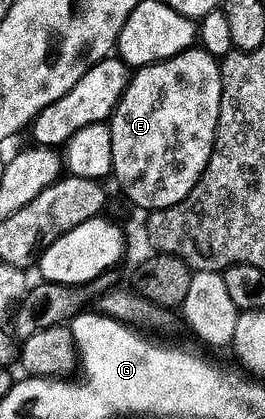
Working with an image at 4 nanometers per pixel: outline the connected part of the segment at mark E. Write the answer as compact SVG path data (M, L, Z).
M195 47L186 53L176 55L167 61L160 61L156 65L147 65L144 69L139 69L131 76L130 86L124 91L120 103L116 107L114 116L110 118L108 124L112 139L112 163L113 180L118 180L122 184L122 189L126 192L126 197L138 209L145 211L157 211L159 209L171 209L192 193L196 183L202 178L202 172L208 167L210 157L214 153L214 140L218 137L218 124L220 123L220 111L222 110L222 66L219 58L207 53L202 47Z

